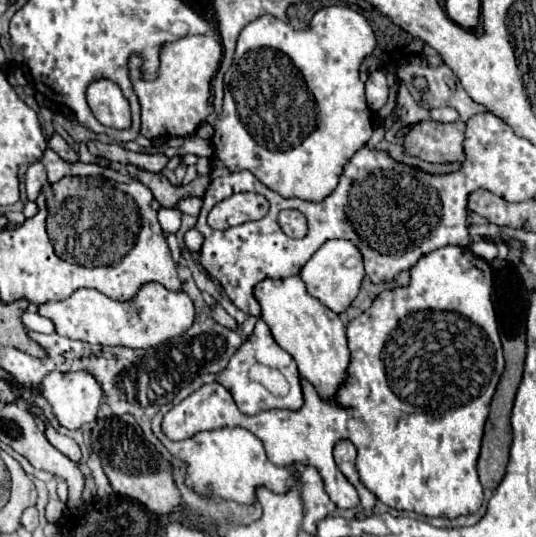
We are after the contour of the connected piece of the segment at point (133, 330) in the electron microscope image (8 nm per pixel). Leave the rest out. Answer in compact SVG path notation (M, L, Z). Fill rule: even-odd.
M158 282L144 284L130 300L112 300L98 290L80 288L70 298L58 302L46 302L38 308L38 314L50 318L56 332L66 338L84 340L102 346L126 346L126 348L152 348L168 338L180 336L194 322L194 304L186 292L172 292Z

